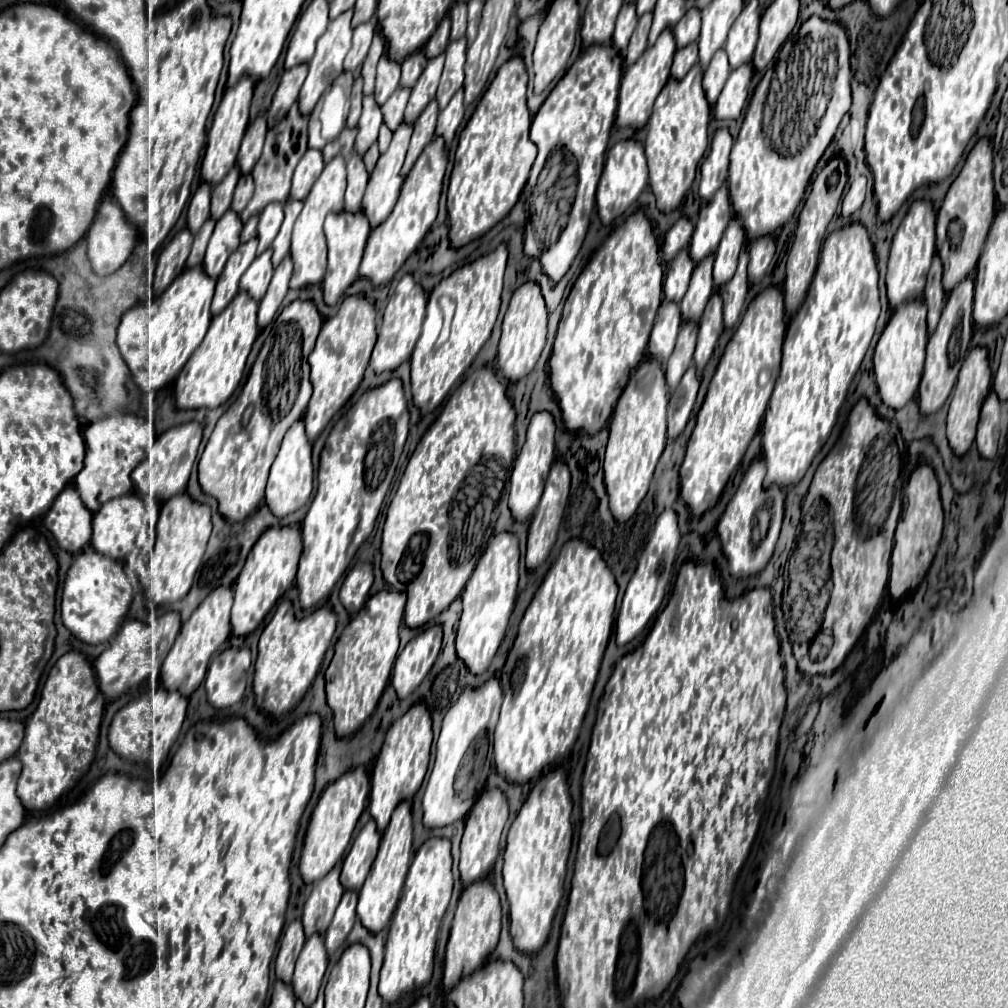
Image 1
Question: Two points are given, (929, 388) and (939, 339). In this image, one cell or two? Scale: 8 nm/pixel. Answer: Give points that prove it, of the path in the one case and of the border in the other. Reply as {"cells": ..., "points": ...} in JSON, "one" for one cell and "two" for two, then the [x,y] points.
{"cells":"one","points":[[940,377]]}

